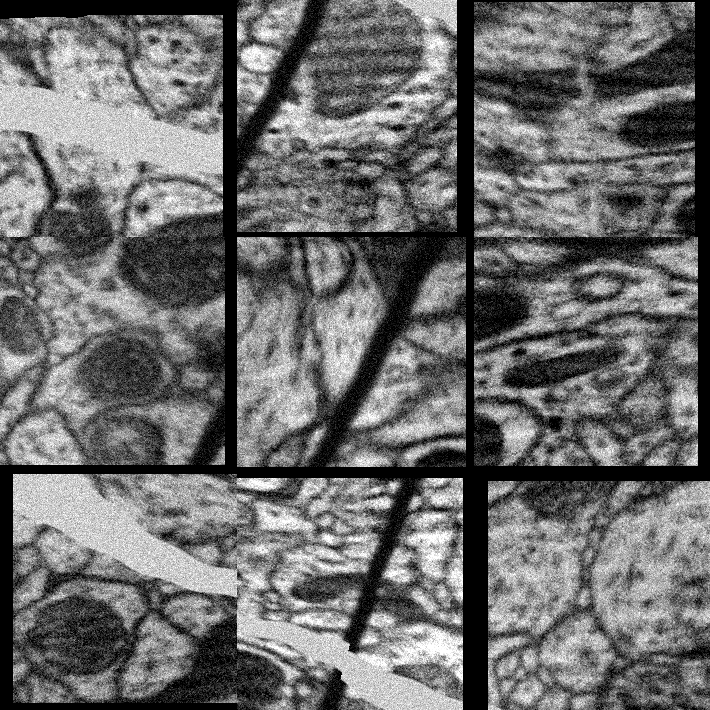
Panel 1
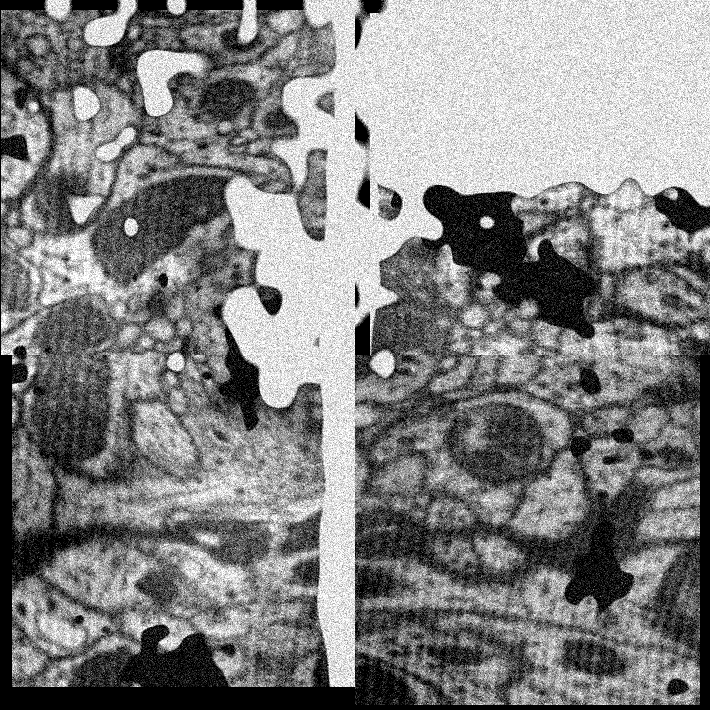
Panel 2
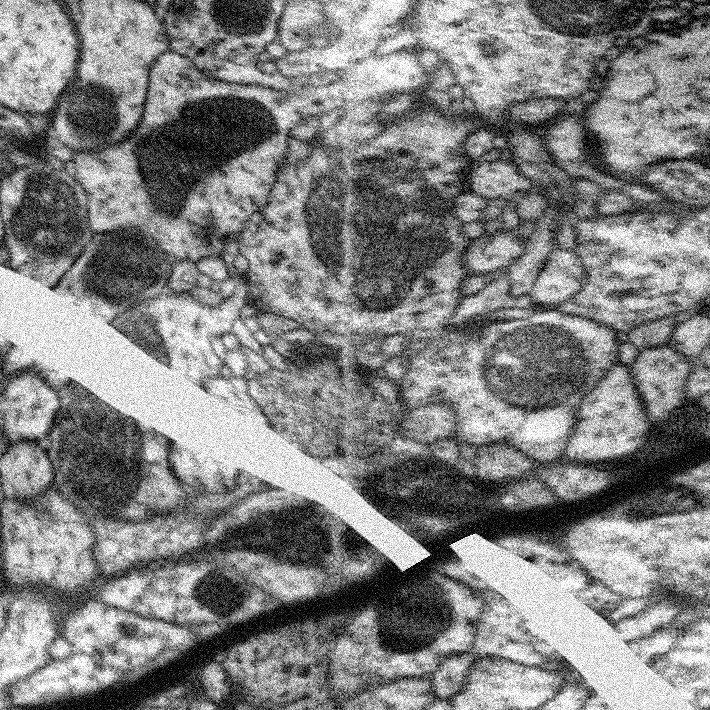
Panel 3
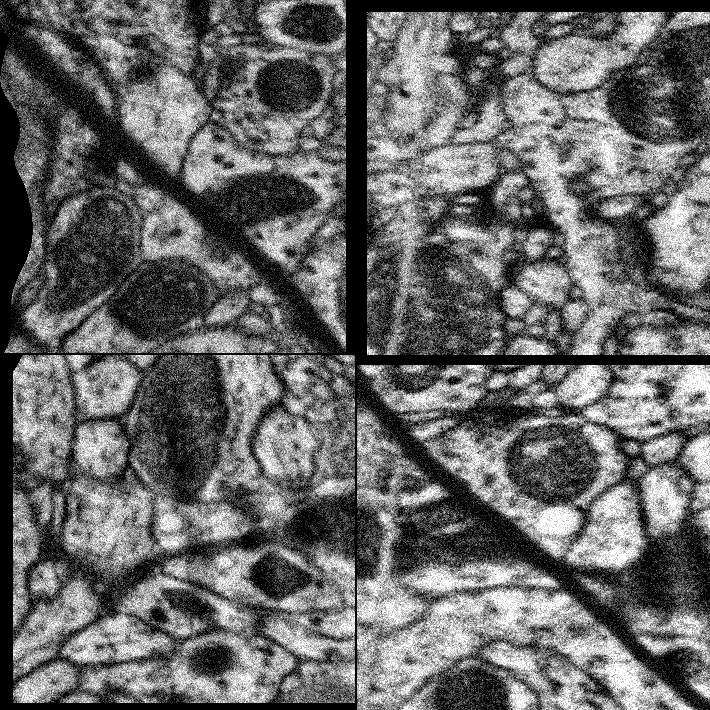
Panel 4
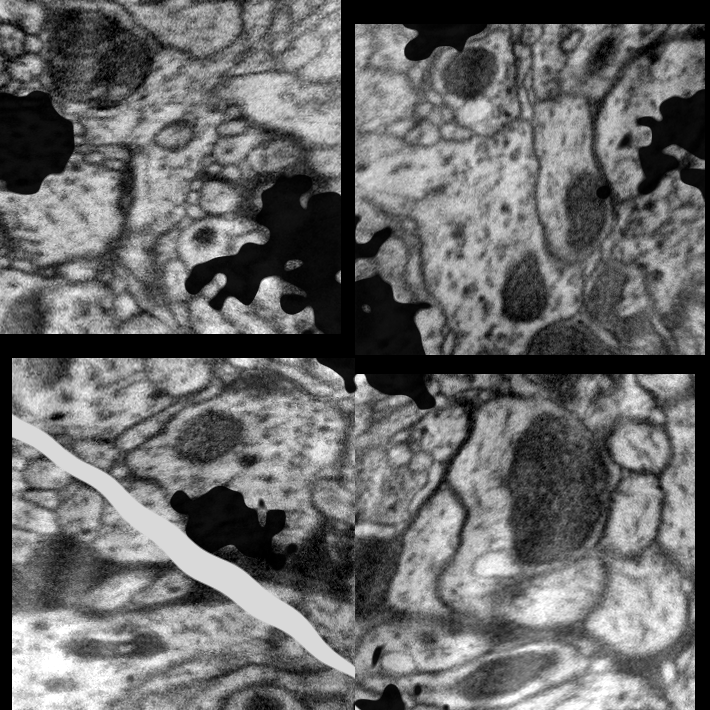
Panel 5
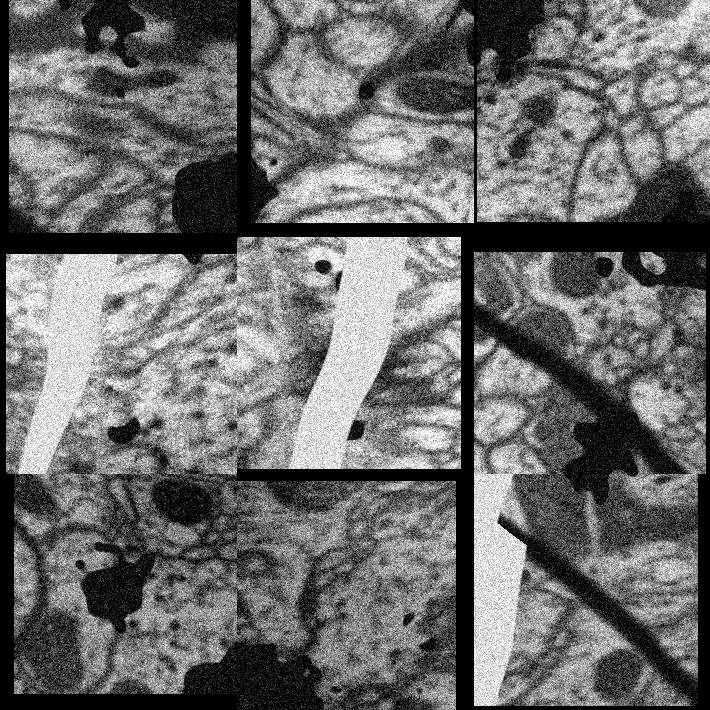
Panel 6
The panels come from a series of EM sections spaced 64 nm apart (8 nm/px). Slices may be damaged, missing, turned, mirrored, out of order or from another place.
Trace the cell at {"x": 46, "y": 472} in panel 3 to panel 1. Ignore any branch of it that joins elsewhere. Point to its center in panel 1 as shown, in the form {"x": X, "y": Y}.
{"x": 328, "y": 262}

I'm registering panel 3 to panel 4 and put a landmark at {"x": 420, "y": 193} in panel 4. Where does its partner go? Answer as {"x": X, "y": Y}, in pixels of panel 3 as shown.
{"x": 355, "y": 104}

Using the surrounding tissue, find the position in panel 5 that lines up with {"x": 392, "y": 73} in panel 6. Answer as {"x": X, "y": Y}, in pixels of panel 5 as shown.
{"x": 540, "y": 643}

